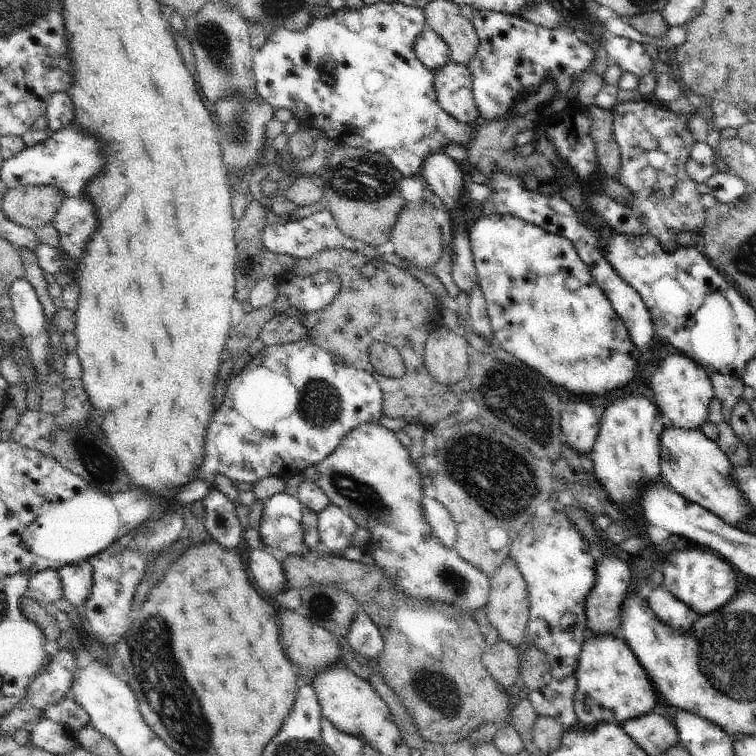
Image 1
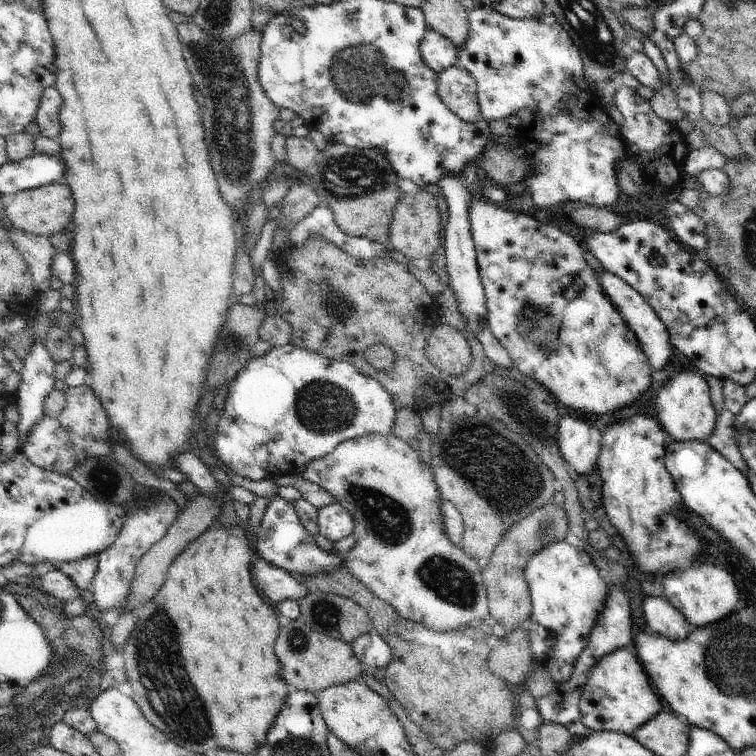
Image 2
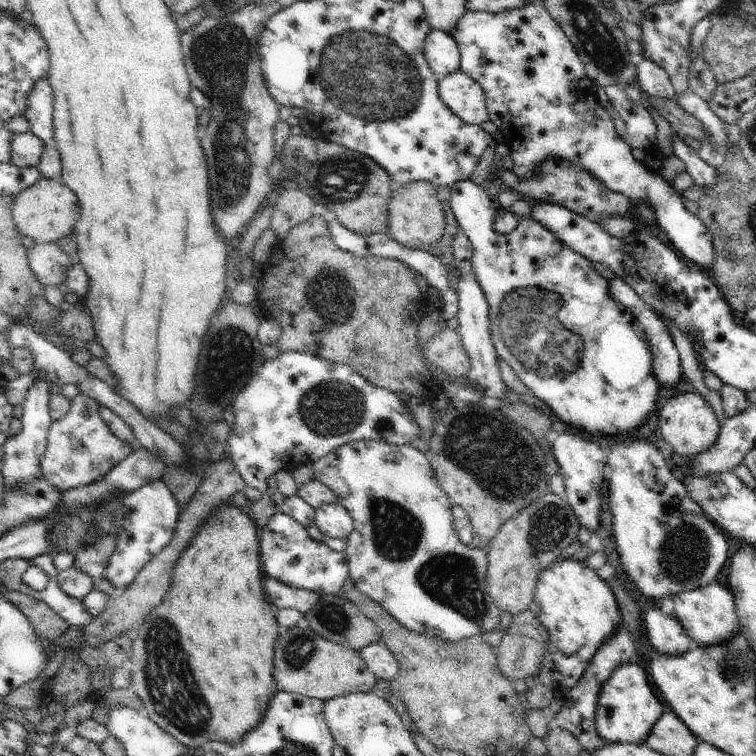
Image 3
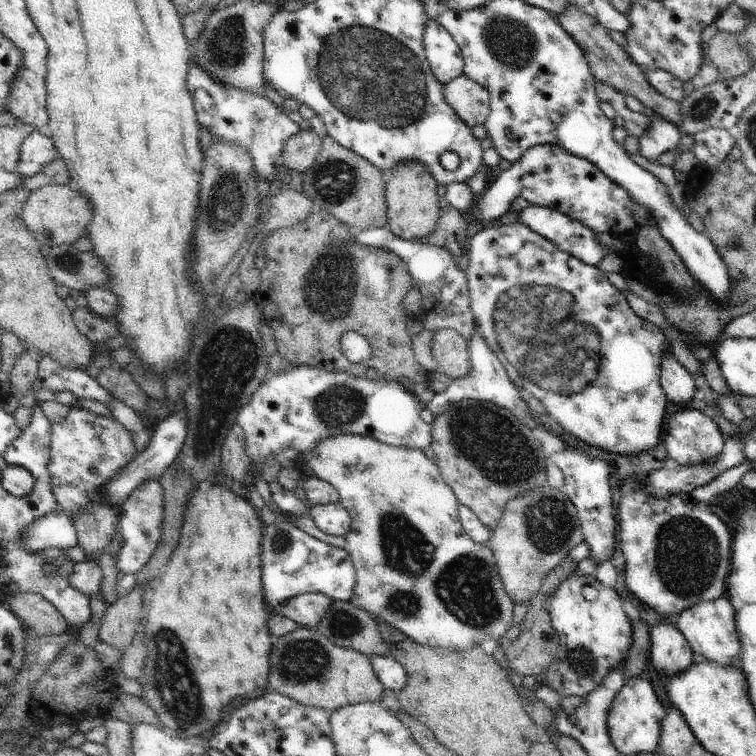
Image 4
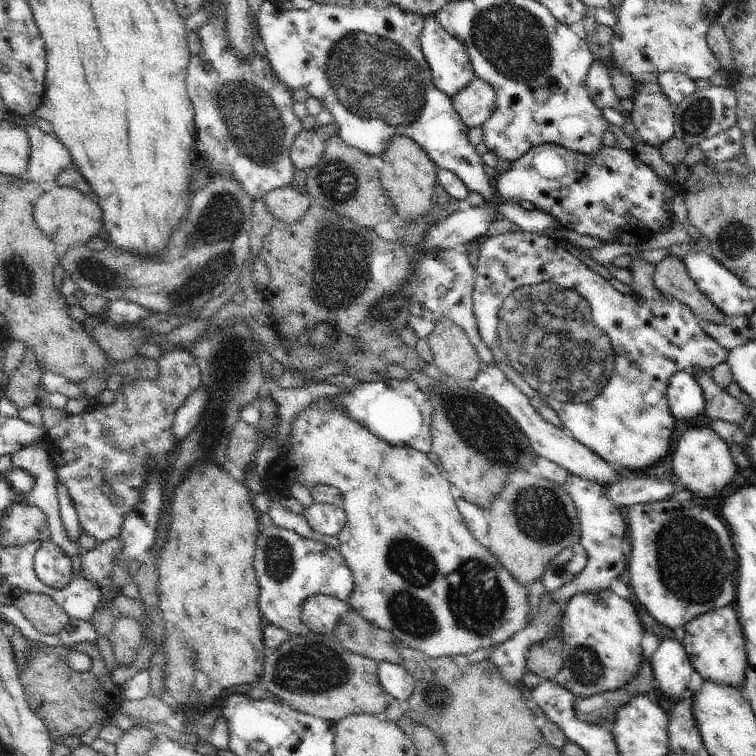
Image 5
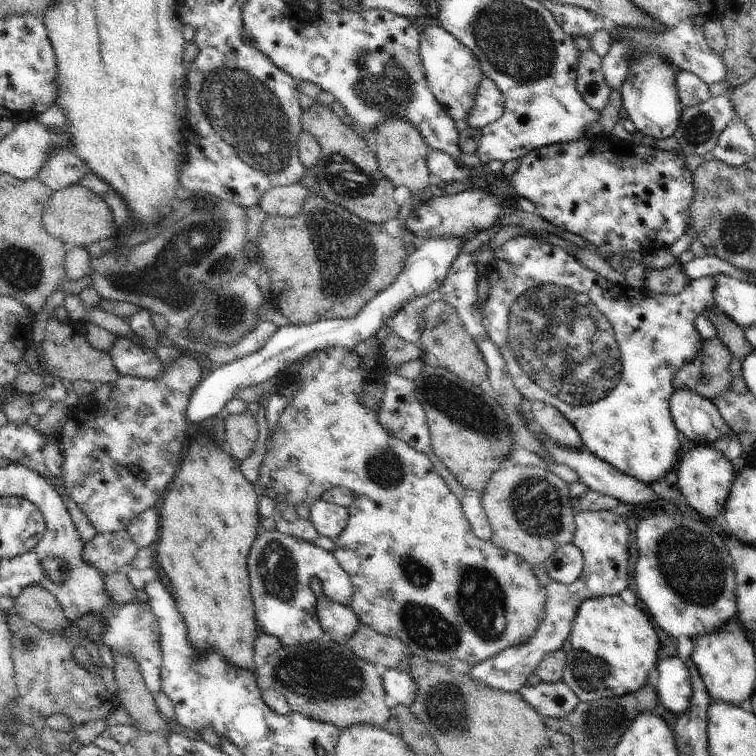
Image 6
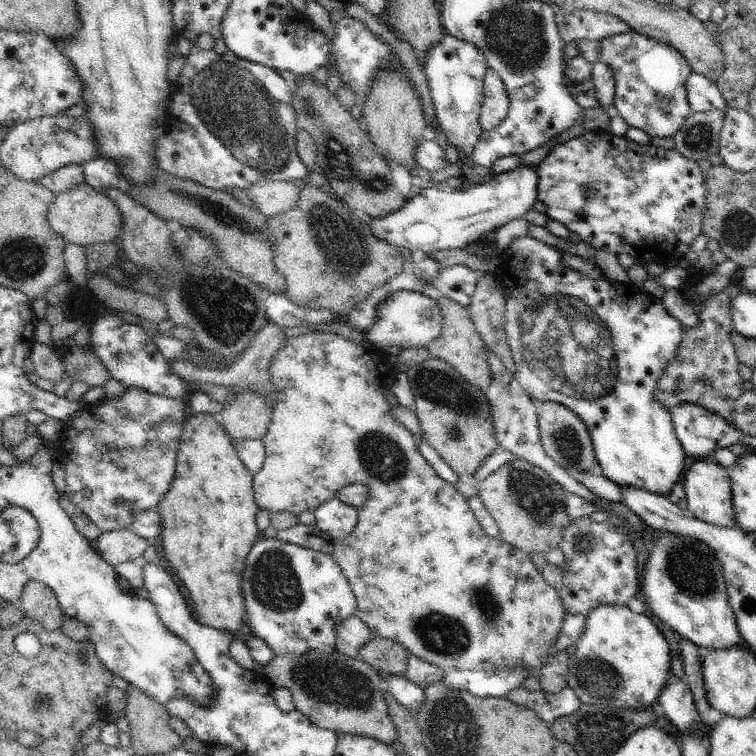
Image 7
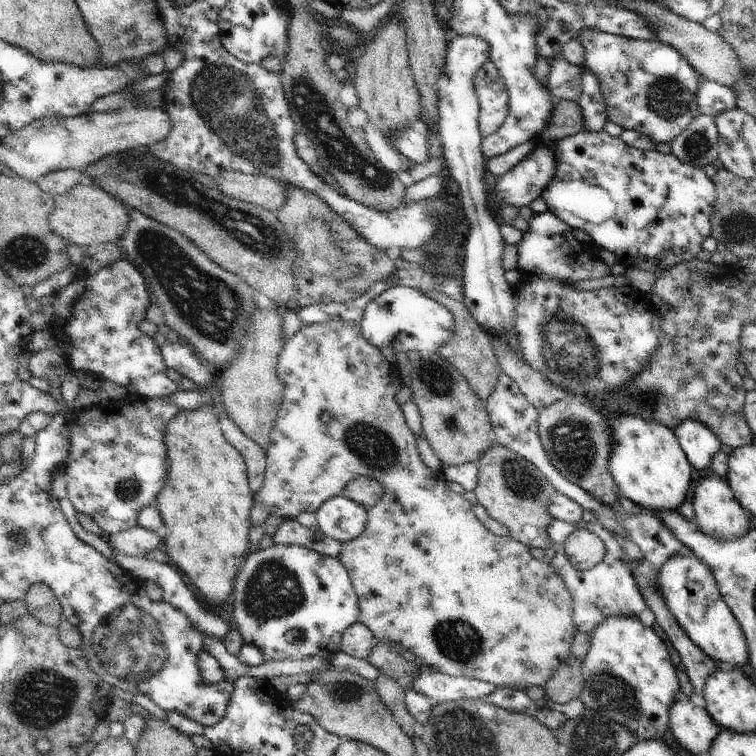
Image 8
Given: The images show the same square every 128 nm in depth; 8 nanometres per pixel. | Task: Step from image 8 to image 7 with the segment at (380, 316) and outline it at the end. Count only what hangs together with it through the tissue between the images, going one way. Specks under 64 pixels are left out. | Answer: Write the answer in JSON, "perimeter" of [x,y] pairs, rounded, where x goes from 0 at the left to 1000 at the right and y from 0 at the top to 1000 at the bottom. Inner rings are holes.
{"perimeter":[[[526,382],[508,394],[508,399],[497,405],[497,426],[481,438],[492,458],[508,466],[509,459],[526,458],[532,462],[548,458],[566,458],[571,450],[582,444],[585,437],[585,413],[575,396],[556,388],[554,384]]]}

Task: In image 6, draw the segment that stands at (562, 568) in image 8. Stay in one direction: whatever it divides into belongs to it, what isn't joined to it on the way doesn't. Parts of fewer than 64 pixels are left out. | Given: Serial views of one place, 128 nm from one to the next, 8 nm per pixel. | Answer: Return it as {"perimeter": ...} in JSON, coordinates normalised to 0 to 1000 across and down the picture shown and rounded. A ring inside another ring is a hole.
{"perimeter":[[[808,675],[780,677],[761,677],[762,704],[757,720],[770,730],[772,746],[767,762],[757,772],[747,774],[735,767],[729,767],[721,778],[725,783],[722,794],[722,813],[717,820],[714,833],[709,841],[704,841],[698,849],[688,854],[677,854],[664,860],[656,870],[646,870],[635,878],[627,880],[624,886],[616,892],[630,905],[667,913],[667,915],[685,917],[696,905],[698,896],[709,889],[714,874],[735,860],[746,860],[750,856],[754,839],[757,839],[757,820],[772,794],[782,791],[796,791],[798,788],[820,788],[821,783],[831,778],[829,741],[832,735],[831,708],[828,690],[823,683],[817,683]]]}

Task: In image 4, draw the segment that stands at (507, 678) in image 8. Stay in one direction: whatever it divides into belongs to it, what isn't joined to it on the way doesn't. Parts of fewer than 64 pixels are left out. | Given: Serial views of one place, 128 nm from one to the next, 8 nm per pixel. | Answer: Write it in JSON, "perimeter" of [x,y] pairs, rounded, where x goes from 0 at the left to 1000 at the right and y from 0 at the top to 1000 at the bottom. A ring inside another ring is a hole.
{"perimeter":[[[444,574],[444,577],[437,577],[431,582],[423,582],[413,593],[410,602],[399,604],[398,612],[409,619],[413,631],[434,638],[447,649],[448,665],[463,679],[463,685],[466,685],[463,701],[460,701],[460,706],[455,712],[458,713],[458,730],[463,733],[470,751],[470,775],[467,787],[462,792],[468,802],[484,807],[487,812],[497,819],[508,820],[513,828],[525,831],[542,847],[569,857],[594,857],[595,860],[615,861],[622,860],[626,854],[635,854],[643,848],[659,847],[669,840],[669,836],[680,825],[679,804],[681,798],[672,791],[672,786],[667,780],[667,772],[661,767],[652,730],[646,728],[647,724],[643,720],[627,717],[611,701],[612,694],[608,696],[610,687],[604,673],[608,667],[598,646],[589,640],[587,630],[585,630],[574,608],[566,607],[556,594],[522,591],[508,587],[496,579],[474,574]]]}

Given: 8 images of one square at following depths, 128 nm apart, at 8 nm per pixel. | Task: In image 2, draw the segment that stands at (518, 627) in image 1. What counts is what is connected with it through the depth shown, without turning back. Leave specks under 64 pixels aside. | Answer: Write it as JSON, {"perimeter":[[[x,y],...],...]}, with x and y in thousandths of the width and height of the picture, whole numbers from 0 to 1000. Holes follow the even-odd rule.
{"perimeter":[[[725,664],[667,704],[651,735],[636,747],[646,784],[649,823],[659,823],[673,833],[689,829],[701,817],[704,799],[696,767],[698,741],[714,728],[733,722],[734,717],[746,717],[751,698],[753,685],[745,669]]]}

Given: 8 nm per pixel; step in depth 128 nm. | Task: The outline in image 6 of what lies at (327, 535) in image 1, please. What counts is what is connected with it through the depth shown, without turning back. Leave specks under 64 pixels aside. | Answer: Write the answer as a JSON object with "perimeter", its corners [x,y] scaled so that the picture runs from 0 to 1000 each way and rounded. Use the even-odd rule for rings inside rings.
{"perimeter":[[[430,661],[418,663],[410,671],[410,690],[430,710],[443,716],[458,698],[463,685],[462,673]]]}

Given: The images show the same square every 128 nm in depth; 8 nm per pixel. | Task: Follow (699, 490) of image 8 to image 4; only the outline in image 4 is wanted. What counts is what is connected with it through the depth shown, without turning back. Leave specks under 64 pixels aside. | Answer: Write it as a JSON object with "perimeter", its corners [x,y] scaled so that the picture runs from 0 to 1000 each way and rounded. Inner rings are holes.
{"perimeter":[[[899,538],[878,565],[878,590],[884,604],[893,608],[899,616],[926,616],[926,614],[944,614],[955,595],[958,595],[959,575],[952,565],[927,541]]]}

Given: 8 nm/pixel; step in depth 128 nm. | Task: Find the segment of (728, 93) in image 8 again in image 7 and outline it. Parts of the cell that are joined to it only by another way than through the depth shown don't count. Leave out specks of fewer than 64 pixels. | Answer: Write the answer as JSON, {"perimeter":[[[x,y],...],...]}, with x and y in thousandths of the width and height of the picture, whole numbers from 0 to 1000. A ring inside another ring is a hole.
{"perimeter":[[[915,94],[910,108],[907,108],[907,119],[915,149],[942,148],[960,143],[960,130],[952,122],[948,108],[939,106],[930,98]]]}

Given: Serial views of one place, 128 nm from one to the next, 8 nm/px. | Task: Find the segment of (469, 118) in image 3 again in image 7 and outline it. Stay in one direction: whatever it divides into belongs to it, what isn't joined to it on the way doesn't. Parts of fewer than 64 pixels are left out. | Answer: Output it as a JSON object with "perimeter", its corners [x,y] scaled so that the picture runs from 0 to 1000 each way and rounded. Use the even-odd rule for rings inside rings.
{"perimeter":[[[647,91],[640,98],[639,131],[632,155],[635,167],[640,175],[656,172],[657,167],[669,156],[673,147],[673,130],[667,108],[661,101]]]}

